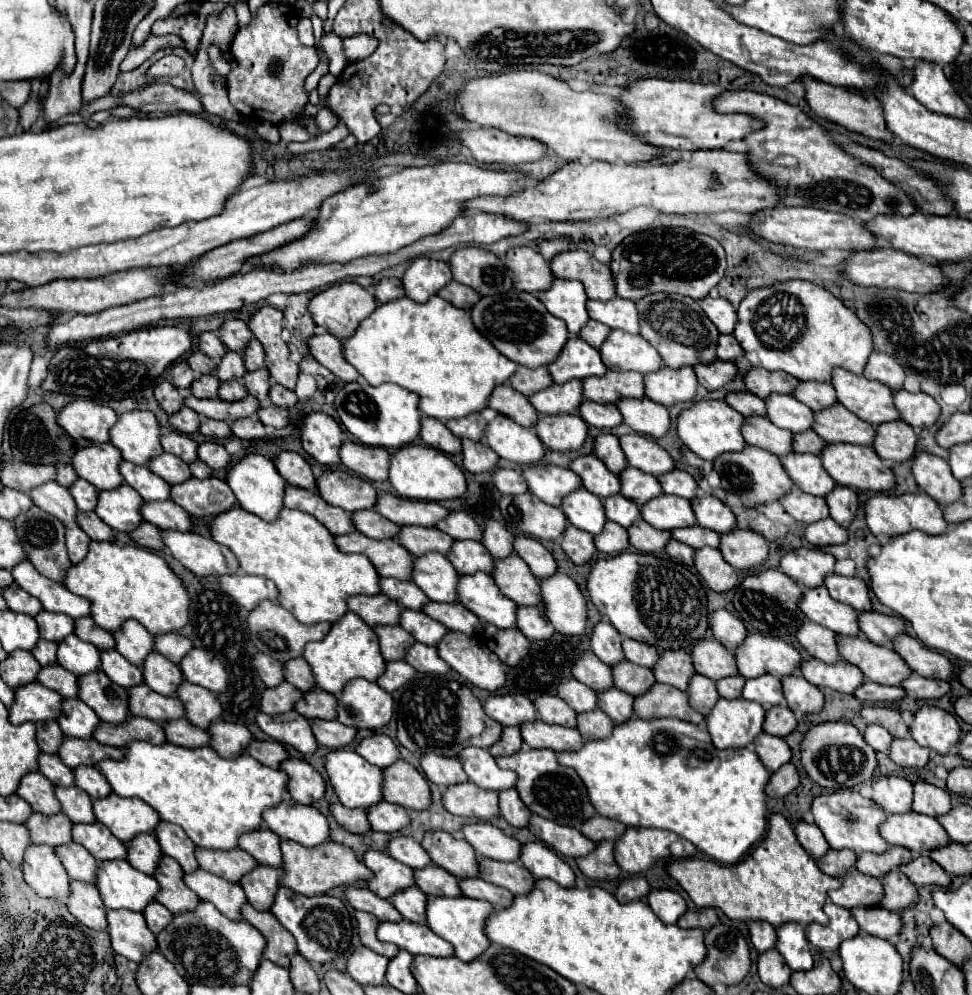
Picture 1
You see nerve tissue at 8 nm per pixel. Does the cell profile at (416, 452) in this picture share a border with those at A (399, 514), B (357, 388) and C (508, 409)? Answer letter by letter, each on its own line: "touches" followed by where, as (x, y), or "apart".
A: touches (416, 499)
B: touches (404, 445)
C: apart

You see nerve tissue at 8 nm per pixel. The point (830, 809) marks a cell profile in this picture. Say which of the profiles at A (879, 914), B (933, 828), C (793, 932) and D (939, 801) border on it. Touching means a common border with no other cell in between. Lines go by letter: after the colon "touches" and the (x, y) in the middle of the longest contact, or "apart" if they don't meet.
A: apart
B: touches (881, 834)
C: apart
D: apart

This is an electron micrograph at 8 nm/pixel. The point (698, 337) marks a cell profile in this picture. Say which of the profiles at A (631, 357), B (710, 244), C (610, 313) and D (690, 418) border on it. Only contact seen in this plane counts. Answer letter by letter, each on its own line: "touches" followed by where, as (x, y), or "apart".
A: touches (654, 348)
B: touches (669, 293)
C: touches (638, 316)
D: apart

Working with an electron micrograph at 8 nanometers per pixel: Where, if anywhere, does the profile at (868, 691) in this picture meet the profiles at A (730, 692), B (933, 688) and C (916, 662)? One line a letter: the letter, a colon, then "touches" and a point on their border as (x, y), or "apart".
A: apart
B: touches (904, 690)
C: apart

